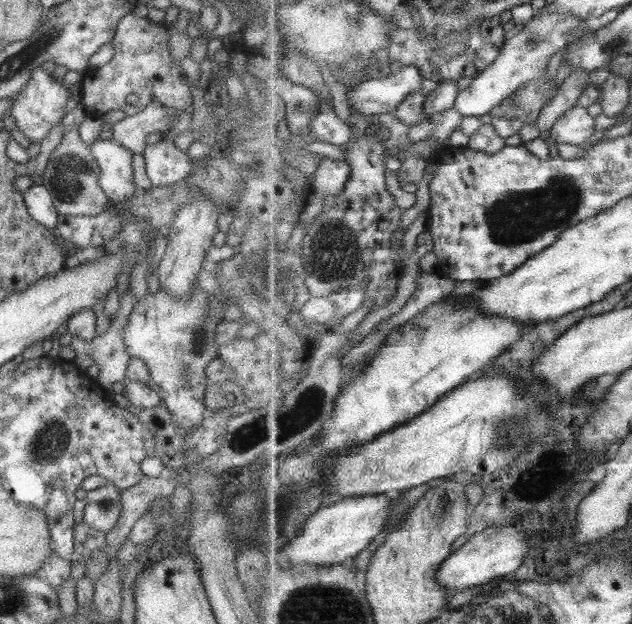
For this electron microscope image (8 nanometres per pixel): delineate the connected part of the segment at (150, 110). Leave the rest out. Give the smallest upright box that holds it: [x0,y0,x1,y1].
[108,102,176,156]

